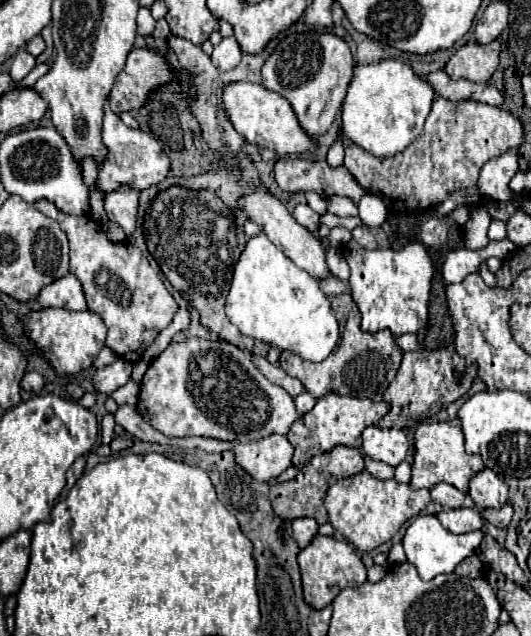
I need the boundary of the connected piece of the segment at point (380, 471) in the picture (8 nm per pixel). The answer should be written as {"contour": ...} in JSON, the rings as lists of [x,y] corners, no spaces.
{"contour":[[[362,458],[364,460],[364,470],[368,474],[372,474],[374,478],[380,478],[380,480],[390,480],[394,476],[394,468],[390,464],[384,464],[384,462],[376,462],[372,458]]]}

